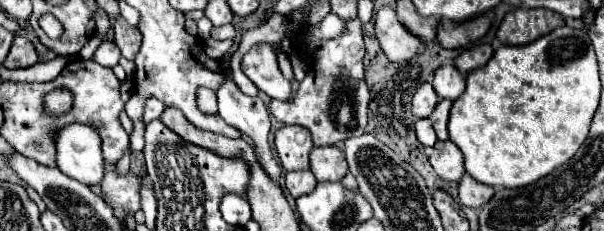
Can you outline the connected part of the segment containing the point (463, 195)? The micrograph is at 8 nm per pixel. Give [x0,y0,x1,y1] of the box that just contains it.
[458,173,494,207]

